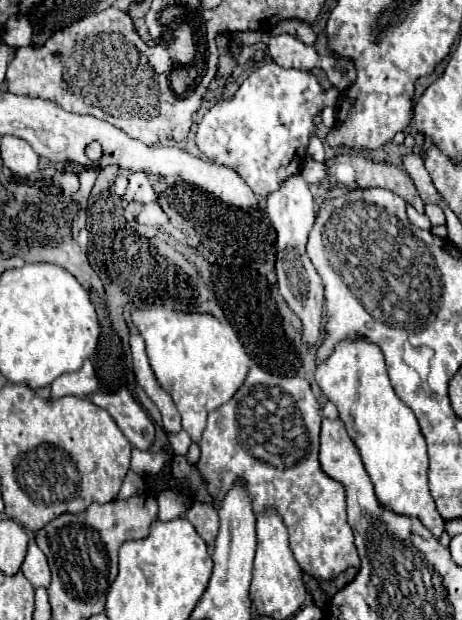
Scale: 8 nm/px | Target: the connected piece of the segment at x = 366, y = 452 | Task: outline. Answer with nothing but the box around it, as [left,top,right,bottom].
[314,338,444,538]

